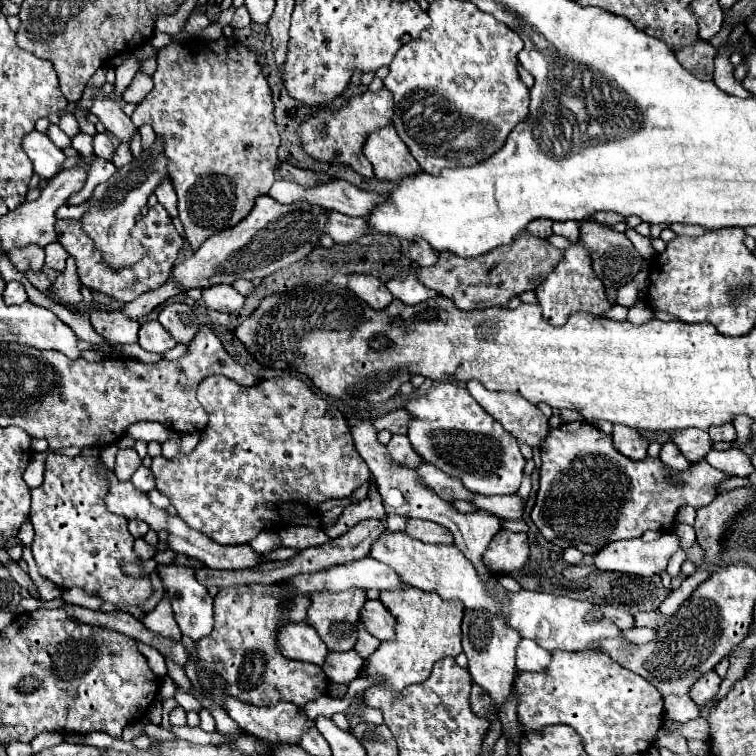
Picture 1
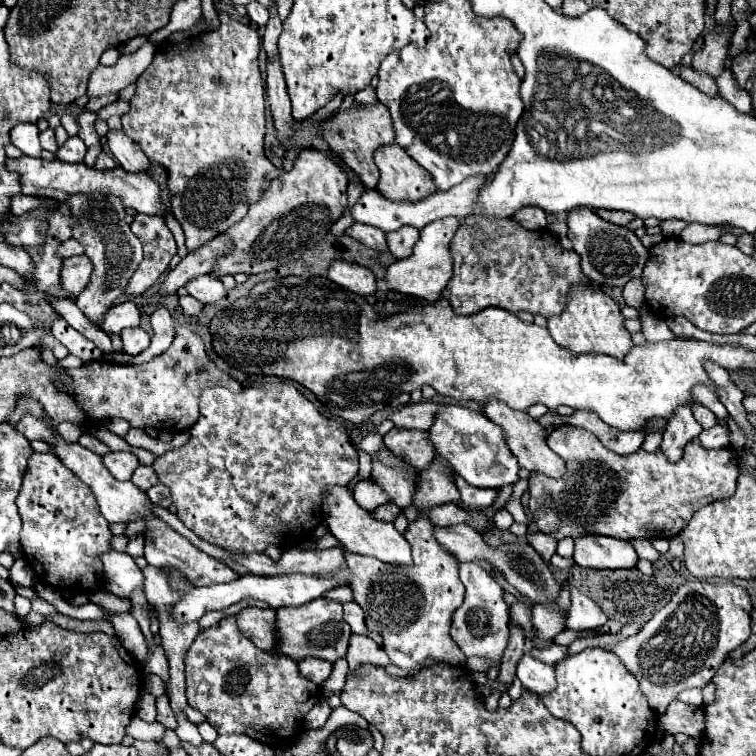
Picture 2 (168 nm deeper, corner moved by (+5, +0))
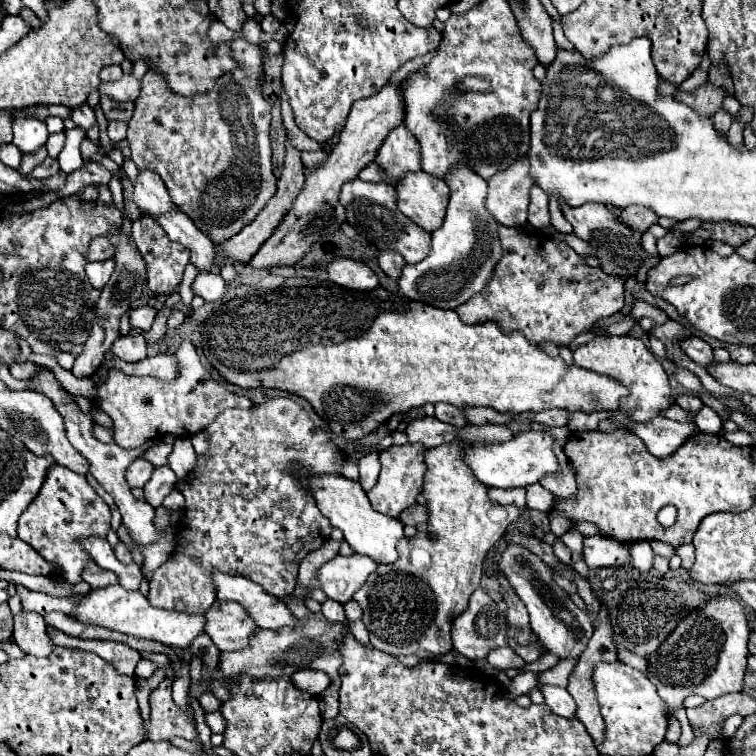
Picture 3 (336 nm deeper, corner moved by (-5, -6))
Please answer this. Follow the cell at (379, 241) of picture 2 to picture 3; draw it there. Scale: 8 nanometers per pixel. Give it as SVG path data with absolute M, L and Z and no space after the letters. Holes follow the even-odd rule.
M380 252L380 258L378 258L378 264L380 264L380 268L382 268L382 272L386 274L386 276L390 276L392 280L398 280L398 276L400 276L400 272L402 272L402 268L404 268L404 258L400 256L400 254L396 254L396 252Z

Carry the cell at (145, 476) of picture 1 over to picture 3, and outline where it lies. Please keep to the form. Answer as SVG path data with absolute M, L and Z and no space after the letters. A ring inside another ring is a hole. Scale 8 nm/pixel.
M158 466L152 478L144 486L144 500L150 506L158 508L162 500L174 490L174 486L176 486L176 474L168 466Z

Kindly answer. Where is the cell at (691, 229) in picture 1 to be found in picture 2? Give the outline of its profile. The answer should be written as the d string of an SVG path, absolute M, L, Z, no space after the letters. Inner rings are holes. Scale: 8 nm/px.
M688 224L688 226L680 232L680 238L682 238L684 242L690 242L690 244L704 244L704 242L710 242L710 240L718 240L722 234L726 233L732 233L738 237L742 235L744 231L737 227L721 230L716 226Z

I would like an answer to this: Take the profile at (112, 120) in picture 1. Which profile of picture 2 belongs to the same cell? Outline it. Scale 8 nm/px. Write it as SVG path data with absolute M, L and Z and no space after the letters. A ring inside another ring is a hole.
M108 130L106 134L108 138L108 146L114 154L114 158L120 162L120 166L126 172L142 172L148 170L148 158L146 154L140 150L140 146L136 146L136 142L132 142L132 138L128 138L124 134L124 130Z

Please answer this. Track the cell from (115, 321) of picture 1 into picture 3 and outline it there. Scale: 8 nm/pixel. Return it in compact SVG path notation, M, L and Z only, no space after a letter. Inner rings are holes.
M140 306L140 308L134 308L132 314L130 314L130 324L134 328L140 328L140 330L146 330L152 326L154 318L156 318L156 308L152 306Z

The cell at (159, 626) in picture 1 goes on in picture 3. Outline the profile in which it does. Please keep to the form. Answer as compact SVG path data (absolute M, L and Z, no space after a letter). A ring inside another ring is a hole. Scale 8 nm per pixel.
M220 710L208 712L208 714L206 714L206 724L210 726L212 732L224 732L224 728L226 728L226 718L222 716Z

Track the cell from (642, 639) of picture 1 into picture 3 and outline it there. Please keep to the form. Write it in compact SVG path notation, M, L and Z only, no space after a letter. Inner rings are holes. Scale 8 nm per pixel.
M545 653L544 656L532 663L527 664L525 667L520 669L520 673L531 671L531 672L543 672L554 667L560 659L550 653Z

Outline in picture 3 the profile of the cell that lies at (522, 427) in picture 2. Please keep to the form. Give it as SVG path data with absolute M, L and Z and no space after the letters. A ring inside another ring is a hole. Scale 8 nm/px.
M570 470L564 472L556 472L556 474L548 474L540 480L540 484L550 490L554 494L554 498L574 498L578 492L578 484L576 478Z

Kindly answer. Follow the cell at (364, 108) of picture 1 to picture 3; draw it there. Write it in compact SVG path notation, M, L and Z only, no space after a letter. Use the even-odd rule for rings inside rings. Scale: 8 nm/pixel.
M400 124L388 134L388 138L378 150L376 164L380 164L384 172L396 180L404 178L408 172L422 170L418 160L418 142L404 124Z

